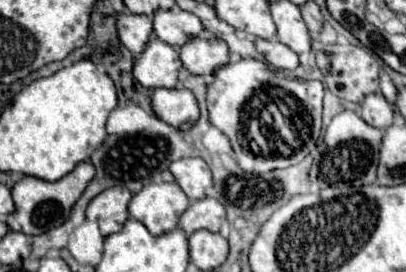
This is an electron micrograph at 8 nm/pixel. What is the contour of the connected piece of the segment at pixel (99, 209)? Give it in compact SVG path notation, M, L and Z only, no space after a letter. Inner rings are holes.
M110 187L108 191L102 191L100 195L96 195L88 207L86 207L86 219L98 223L100 233L112 235L116 231L122 229L124 221L128 219L128 203L132 199L132 193L122 187Z

